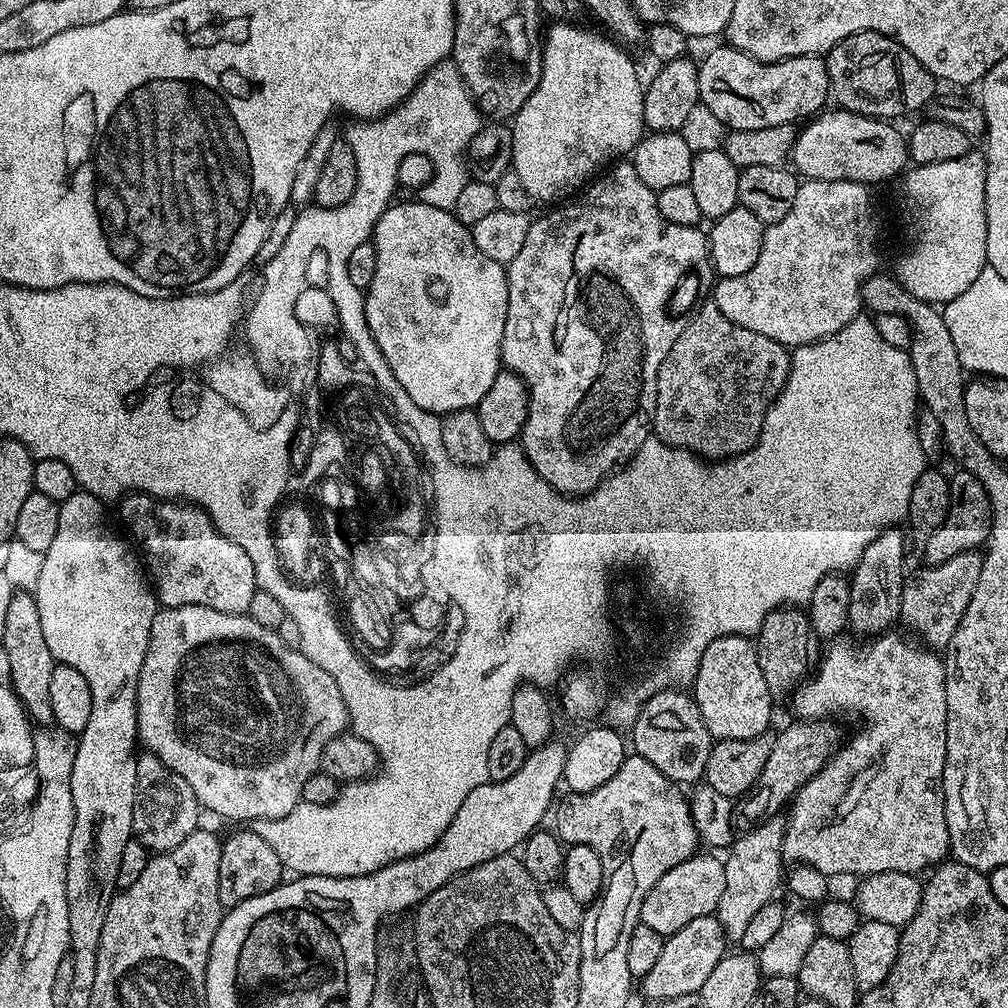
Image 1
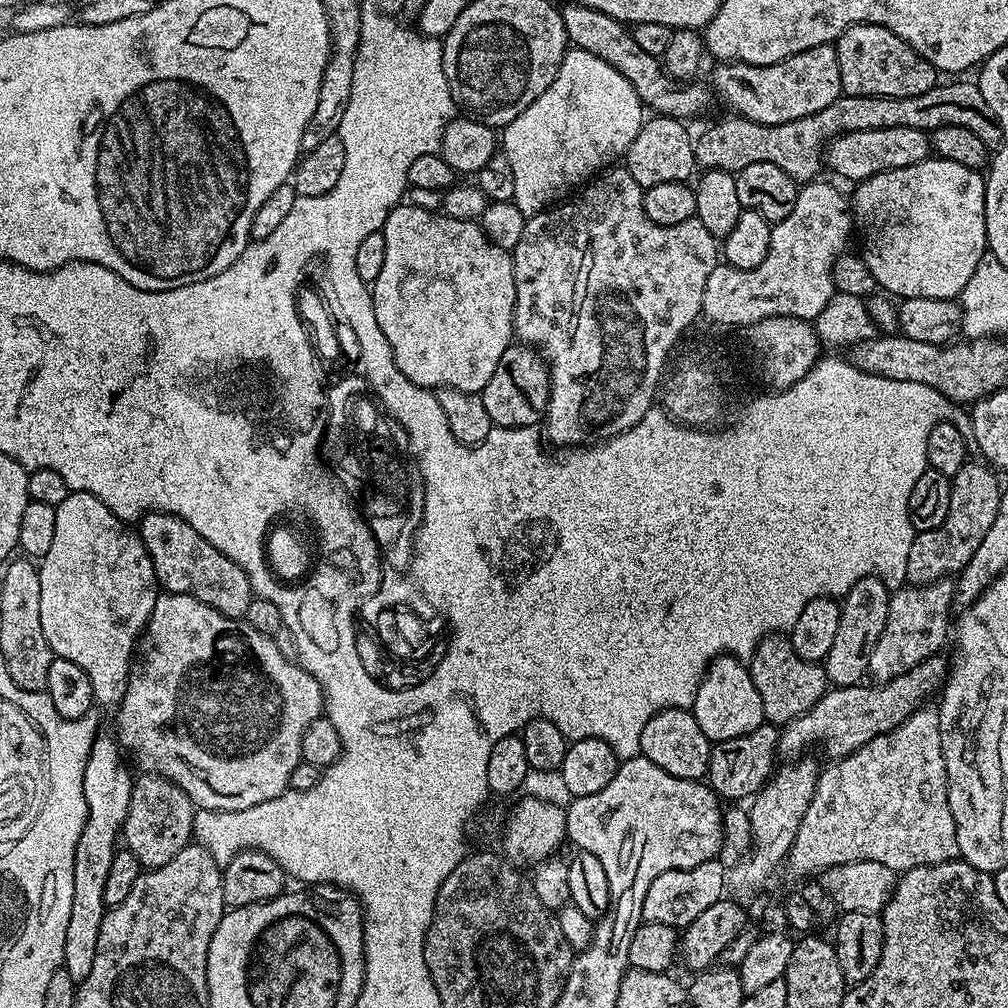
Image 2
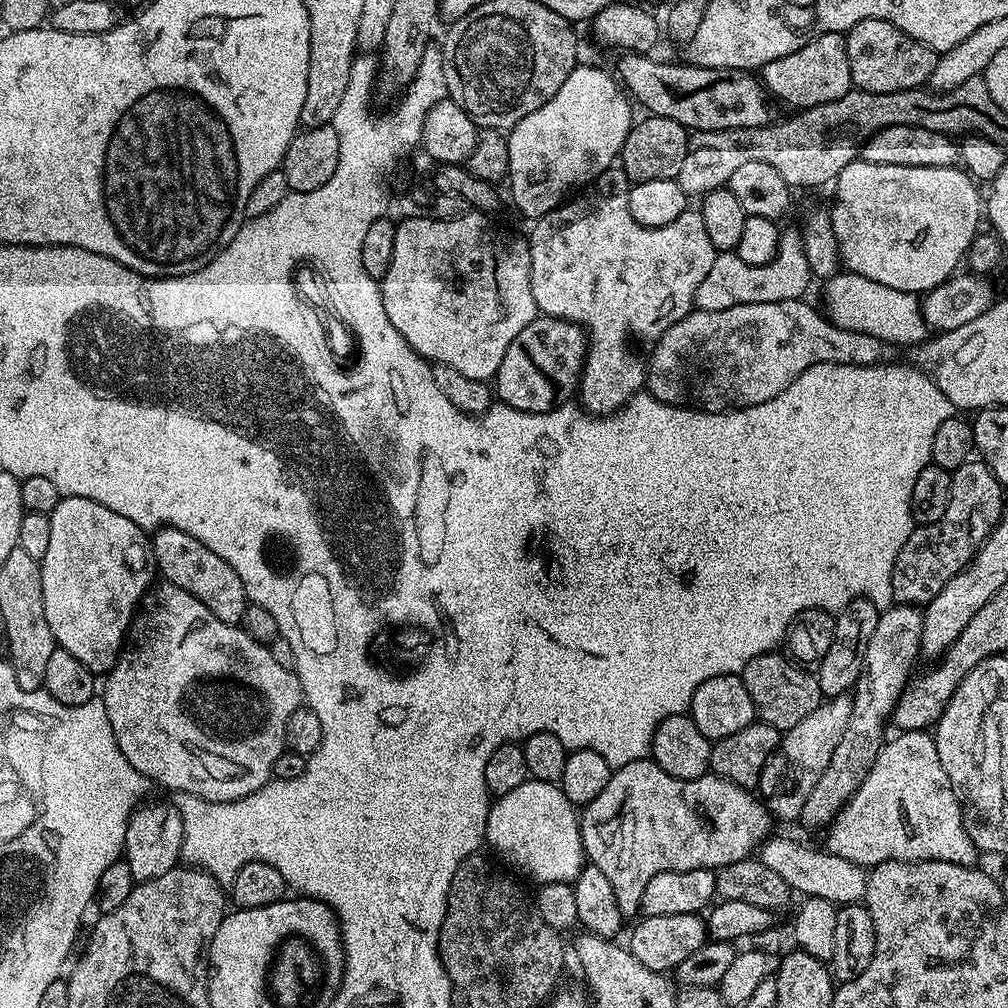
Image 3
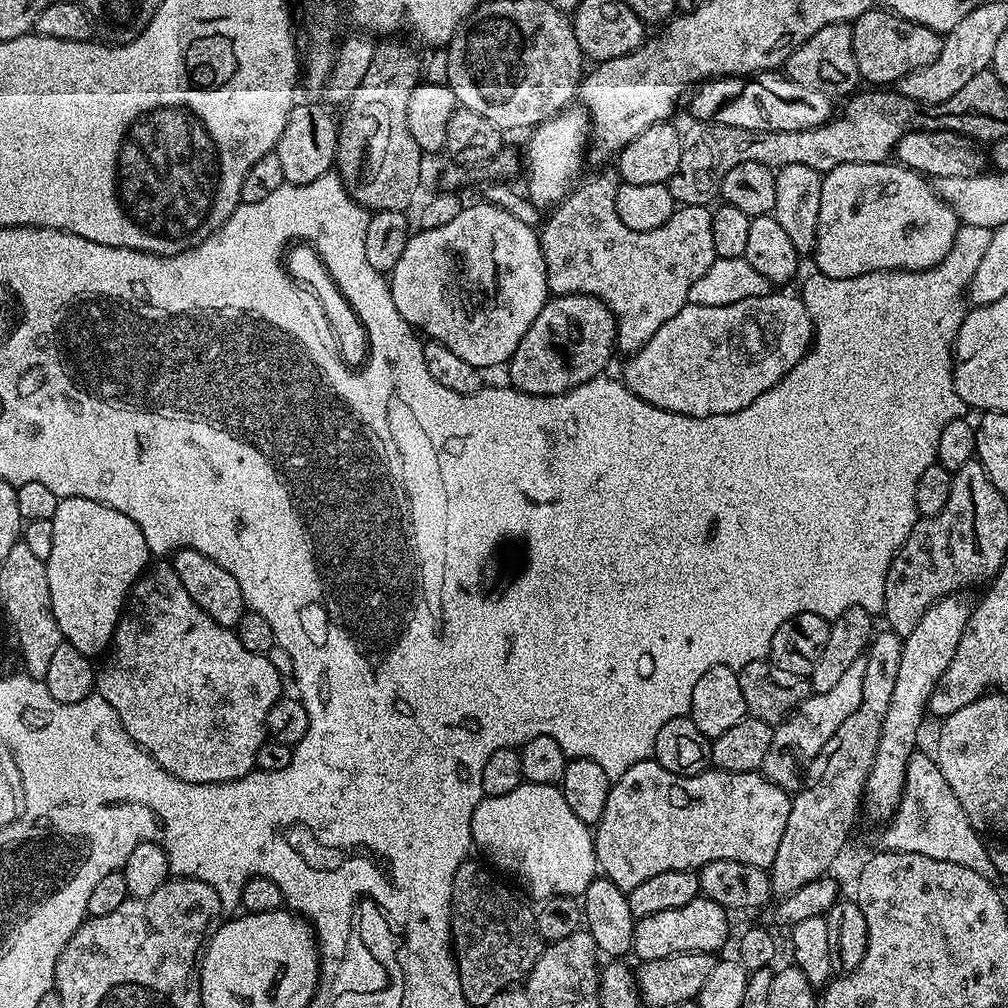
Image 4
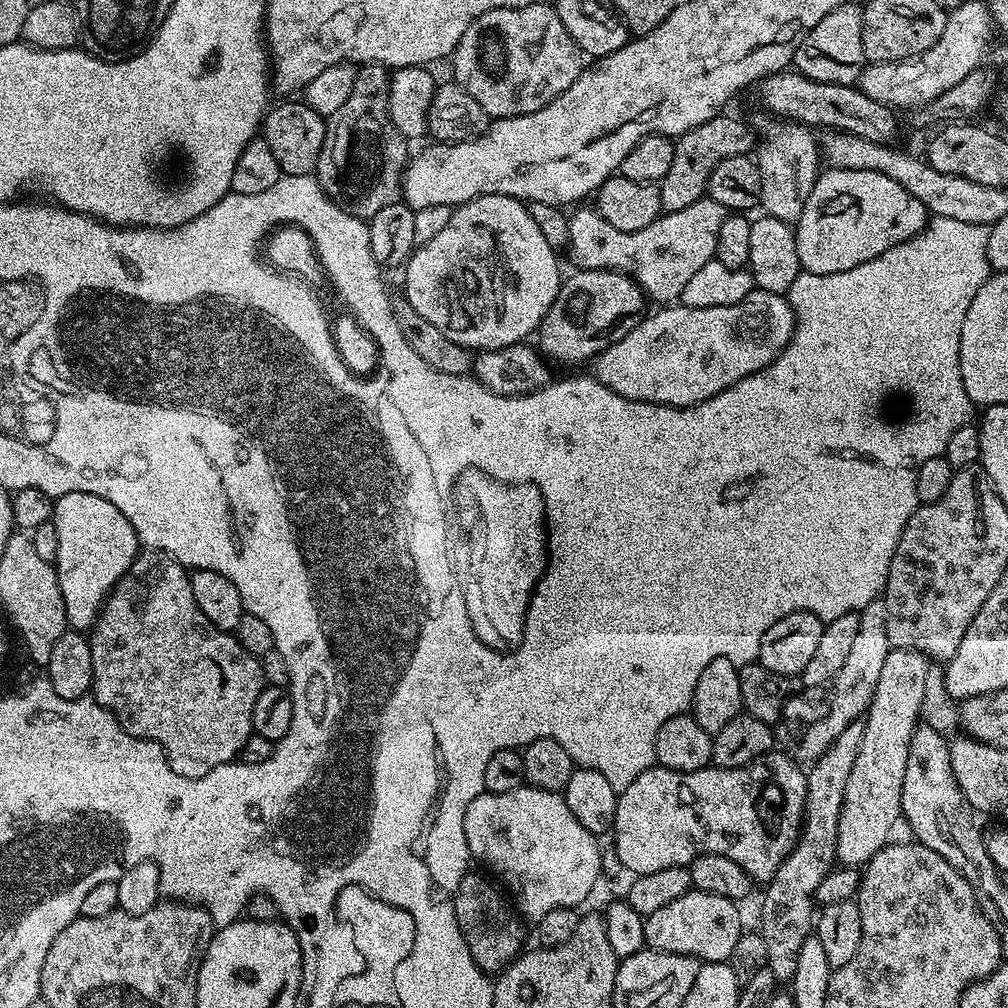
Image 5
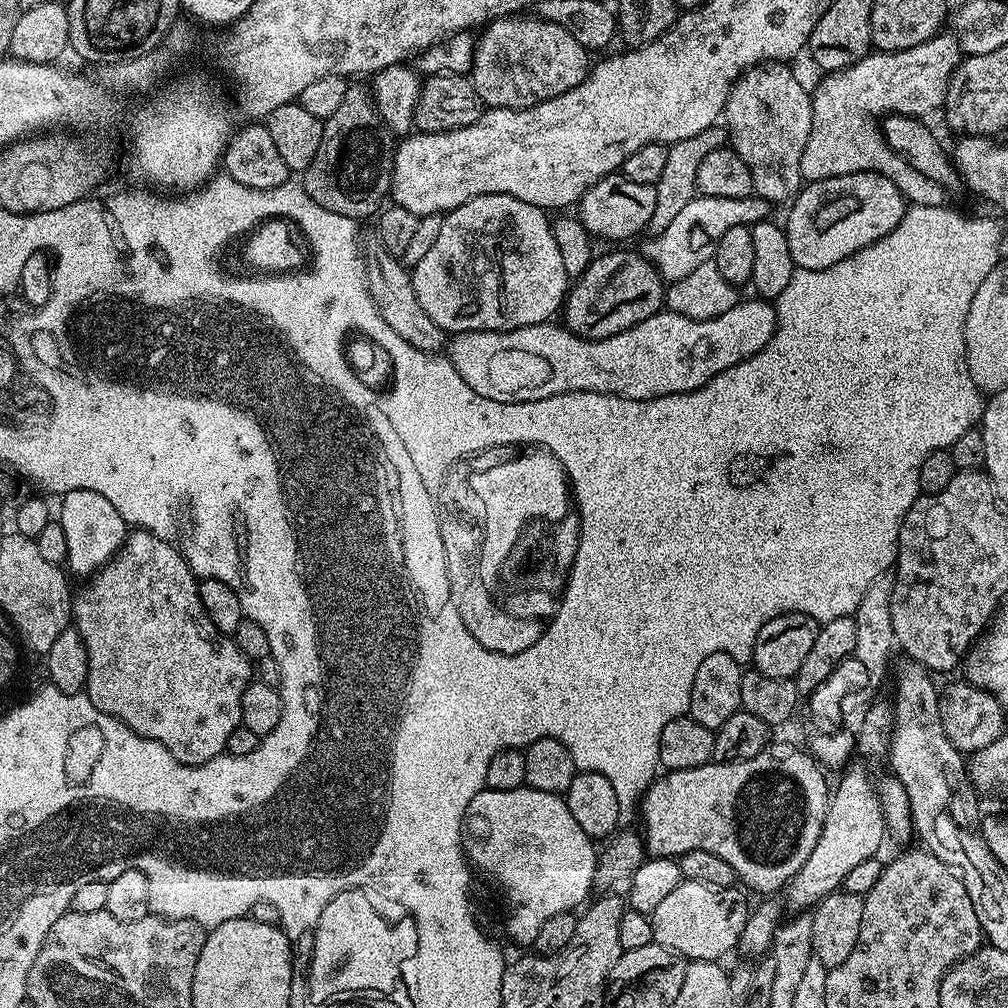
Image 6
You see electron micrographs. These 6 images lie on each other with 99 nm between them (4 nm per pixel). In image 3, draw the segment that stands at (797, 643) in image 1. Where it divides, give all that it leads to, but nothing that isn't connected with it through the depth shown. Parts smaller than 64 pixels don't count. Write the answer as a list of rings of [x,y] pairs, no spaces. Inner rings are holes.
[[[773,650],[758,658],[750,658],[744,667],[742,679],[750,694],[750,702],[754,702],[756,707],[757,717],[783,734],[798,726],[806,714],[814,711],[822,703],[822,697],[815,675],[787,655],[780,654]]]

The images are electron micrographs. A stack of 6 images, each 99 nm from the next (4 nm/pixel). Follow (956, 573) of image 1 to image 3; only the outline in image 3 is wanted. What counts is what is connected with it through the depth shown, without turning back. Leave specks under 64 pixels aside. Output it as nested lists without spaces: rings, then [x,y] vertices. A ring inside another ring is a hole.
[[[893,603],[892,607],[881,611],[878,626],[874,626],[874,634],[866,645],[862,674],[851,693],[850,722],[846,722],[846,730],[842,733],[838,746],[834,746],[834,754],[830,754],[830,766],[826,766],[822,778],[818,778],[818,786],[814,786],[814,790],[806,798],[806,806],[802,806],[800,820],[803,823],[821,826],[831,824],[832,819],[840,813],[841,806],[856,793],[858,786],[874,766],[880,748],[886,743],[884,723],[889,723],[898,698],[914,675],[912,667],[921,657],[923,621],[923,611],[911,604]]]

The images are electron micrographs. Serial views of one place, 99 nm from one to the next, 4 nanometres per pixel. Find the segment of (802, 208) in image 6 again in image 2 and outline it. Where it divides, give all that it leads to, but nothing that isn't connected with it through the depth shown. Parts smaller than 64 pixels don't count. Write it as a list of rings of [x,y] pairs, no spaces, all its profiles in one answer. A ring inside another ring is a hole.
[[[929,158],[914,166],[874,174],[859,181],[855,185],[856,193],[851,193],[850,204],[857,217],[872,220],[872,229],[864,236],[862,259],[876,279],[877,289],[900,300],[956,300],[966,282],[970,282],[978,262],[988,252],[984,182],[985,177],[977,169],[939,158]]]

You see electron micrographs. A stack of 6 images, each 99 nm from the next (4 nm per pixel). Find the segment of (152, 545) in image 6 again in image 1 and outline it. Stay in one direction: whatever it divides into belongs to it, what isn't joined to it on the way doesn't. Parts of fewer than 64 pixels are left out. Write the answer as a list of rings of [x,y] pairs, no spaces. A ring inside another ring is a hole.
[[[178,606],[177,608],[161,607],[150,626],[150,642],[146,646],[146,658],[142,662],[142,674],[138,678],[138,694],[136,695],[136,734],[139,743],[147,751],[154,753],[174,774],[182,774],[190,790],[198,798],[201,809],[217,812],[228,820],[277,820],[301,803],[300,795],[316,772],[321,771],[320,759],[326,746],[340,736],[349,727],[348,707],[342,698],[342,690],[338,690],[338,682],[322,670],[322,666],[314,666],[310,658],[298,649],[291,649],[279,637],[277,629],[258,626],[247,614],[235,616],[229,612],[219,612],[206,606]]]

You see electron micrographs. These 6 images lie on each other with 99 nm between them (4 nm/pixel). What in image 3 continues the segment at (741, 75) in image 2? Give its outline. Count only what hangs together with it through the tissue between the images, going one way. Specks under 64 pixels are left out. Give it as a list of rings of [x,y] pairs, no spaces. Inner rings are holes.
[[[827,32],[806,42],[806,46],[794,50],[794,54],[786,54],[786,58],[774,58],[774,62],[759,69],[758,76],[768,89],[769,96],[781,105],[789,104],[792,110],[813,108],[822,102],[834,102],[854,88],[850,78],[850,58],[846,58],[846,42],[839,32]]]

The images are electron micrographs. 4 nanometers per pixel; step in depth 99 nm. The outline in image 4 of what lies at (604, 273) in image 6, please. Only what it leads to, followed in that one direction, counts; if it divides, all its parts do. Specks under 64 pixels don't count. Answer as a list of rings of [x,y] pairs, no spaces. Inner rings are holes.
[[[566,294],[552,296],[542,306],[530,328],[523,334],[522,340],[514,350],[511,360],[506,365],[511,387],[519,392],[535,396],[557,396],[563,392],[574,390],[594,377],[601,375],[604,368],[612,360],[612,352],[616,348],[616,320],[604,301],[590,294]]]

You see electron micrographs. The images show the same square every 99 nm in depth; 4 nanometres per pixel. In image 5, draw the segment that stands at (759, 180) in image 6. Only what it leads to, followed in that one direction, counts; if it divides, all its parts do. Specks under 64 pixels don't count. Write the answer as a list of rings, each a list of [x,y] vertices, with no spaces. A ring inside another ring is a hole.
[[[781,118],[770,120],[772,121],[758,132],[759,139],[761,136],[764,141],[761,144],[759,141],[754,152],[758,174],[762,178],[759,207],[769,216],[794,222],[802,214],[802,206],[806,206],[806,198],[810,198],[810,190],[814,190],[816,177],[822,171],[818,140],[817,137],[812,137],[814,132],[809,125]]]

